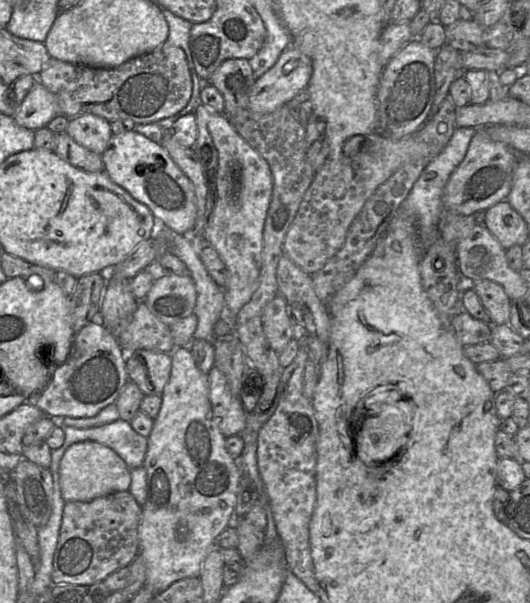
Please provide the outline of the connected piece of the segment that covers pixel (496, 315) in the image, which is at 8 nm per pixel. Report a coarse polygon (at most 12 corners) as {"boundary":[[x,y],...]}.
{"boundary":[[482,280],[473,289],[492,326],[509,323],[511,300],[501,285]]}

